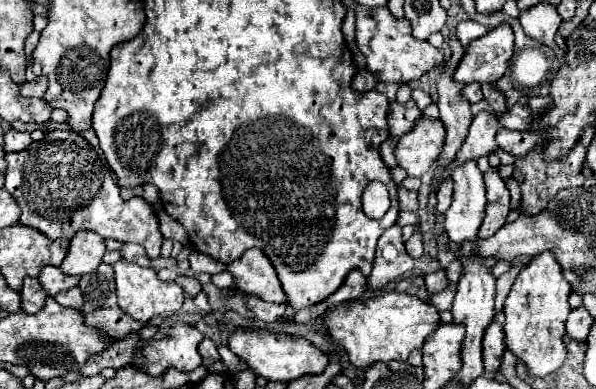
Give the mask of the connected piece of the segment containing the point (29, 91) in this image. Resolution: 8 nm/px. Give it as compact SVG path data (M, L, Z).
M35 77L35 81L25 81L21 85L21 95L23 97L43 97L47 89L47 77Z

